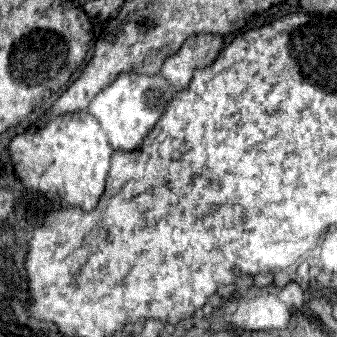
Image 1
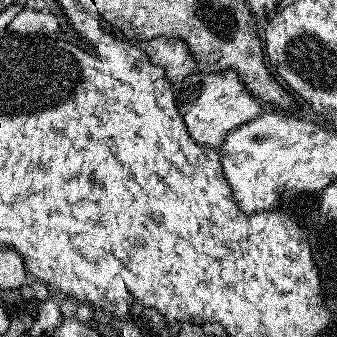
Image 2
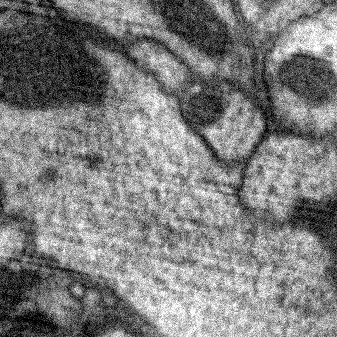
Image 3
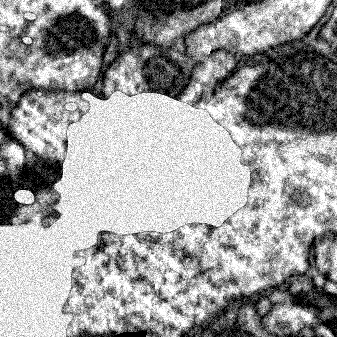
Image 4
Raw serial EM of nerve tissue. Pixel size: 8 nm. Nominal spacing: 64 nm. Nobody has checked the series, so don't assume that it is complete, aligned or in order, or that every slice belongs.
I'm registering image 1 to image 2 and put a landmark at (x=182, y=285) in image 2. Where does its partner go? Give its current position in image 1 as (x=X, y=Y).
(x=162, y=288)

